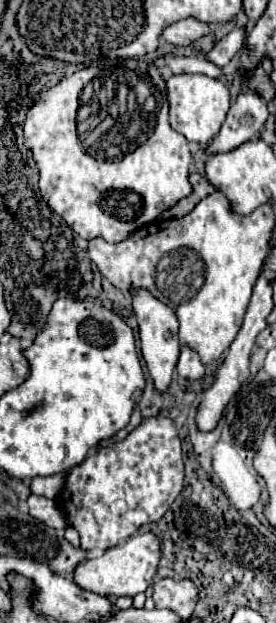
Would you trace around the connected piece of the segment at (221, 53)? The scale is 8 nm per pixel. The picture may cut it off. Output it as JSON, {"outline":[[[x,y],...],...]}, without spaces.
{"outline":[[[233,29],[227,37],[223,37],[211,51],[205,53],[205,57],[215,63],[217,67],[225,67],[227,63],[233,61],[233,57],[237,55],[237,51],[243,47],[245,43],[245,31],[243,29]]]}

